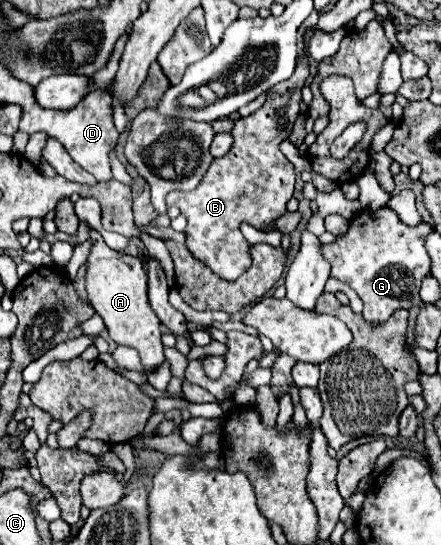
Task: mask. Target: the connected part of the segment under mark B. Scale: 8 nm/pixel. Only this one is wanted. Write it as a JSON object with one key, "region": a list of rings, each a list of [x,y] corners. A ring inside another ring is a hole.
{"region":[[[310,29],[302,35],[302,55],[298,57],[294,75],[276,83],[268,91],[268,99],[258,111],[234,121],[232,149],[224,157],[212,161],[200,185],[190,193],[174,191],[166,195],[166,205],[176,205],[188,219],[186,247],[222,279],[236,279],[250,267],[250,243],[240,233],[240,223],[248,221],[260,231],[270,231],[270,223],[286,211],[286,203],[294,193],[296,171],[294,165],[282,155],[280,143],[292,135],[294,123],[300,115],[300,93],[310,75],[310,35]]]}

